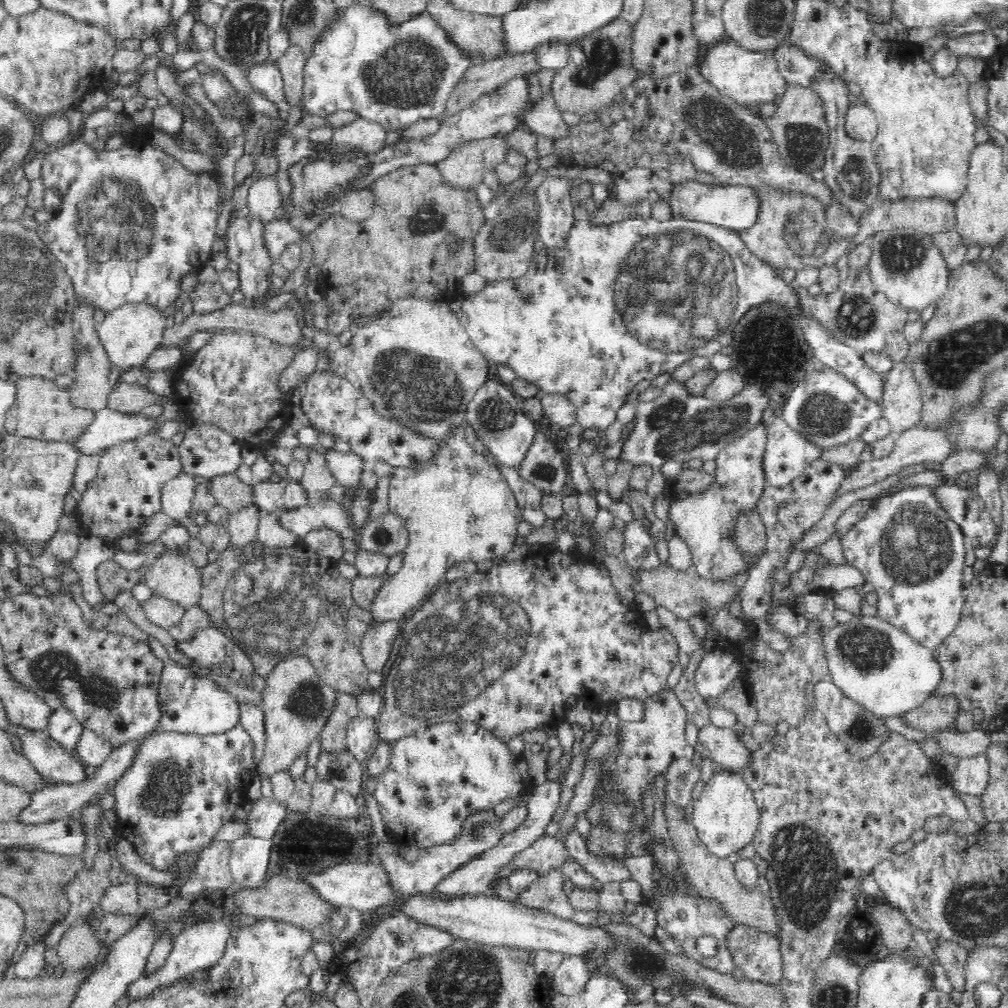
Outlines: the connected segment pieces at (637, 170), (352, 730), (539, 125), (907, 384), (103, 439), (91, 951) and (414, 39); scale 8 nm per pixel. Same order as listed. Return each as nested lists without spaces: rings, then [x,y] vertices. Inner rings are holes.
[[[633,167],[616,176],[616,199],[620,203],[629,204],[634,200],[648,197],[652,189],[652,176],[654,171],[648,167]]]
[[[358,714],[351,718],[346,724],[345,739],[348,751],[358,760],[363,761],[367,752],[372,750],[377,741],[376,717]]]
[[[544,94],[534,103],[532,112],[526,116],[526,123],[532,133],[543,134],[553,140],[564,138],[572,128],[564,122],[562,111],[552,94]]]
[[[894,360],[882,384],[883,417],[889,420],[891,432],[896,436],[920,426],[921,418],[926,414],[921,391],[910,368],[904,360]]]
[[[106,406],[96,410],[92,424],[75,443],[81,446],[86,455],[100,455],[114,443],[146,435],[150,426],[156,425],[157,428],[161,420],[147,419],[141,414],[122,412]]]
[[[92,924],[69,927],[55,947],[65,968],[82,969],[94,962],[102,942],[97,938]]]
[[[356,6],[356,8],[348,8],[346,12],[340,13],[338,22],[329,22],[328,28],[320,35],[320,40],[314,48],[314,52],[307,58],[304,69],[304,86],[303,86],[303,103],[304,108],[308,110],[309,114],[320,115],[323,118],[336,113],[337,110],[348,110],[348,112],[355,112],[359,116],[364,116],[367,121],[378,123],[384,127],[386,132],[397,131],[403,128],[412,126],[415,122],[420,122],[422,119],[438,119],[444,120],[444,112],[446,112],[446,99],[449,97],[452,88],[456,86],[456,82],[462,78],[462,74],[466,72],[469,61],[463,56],[459,48],[453,46],[441,28],[432,16],[426,11],[418,14],[416,18],[412,18],[400,25],[391,26],[380,12],[369,10],[365,6]]]

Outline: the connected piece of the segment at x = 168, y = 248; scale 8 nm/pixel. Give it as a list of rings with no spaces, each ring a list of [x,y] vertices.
[[[136,126],[122,146],[110,152],[96,153],[84,140],[75,140],[50,149],[43,156],[43,184],[58,186],[64,202],[51,221],[37,226],[37,233],[72,277],[74,295],[87,298],[92,306],[104,311],[124,302],[146,302],[161,310],[174,303],[180,293],[181,277],[207,263],[217,237],[218,177],[213,171],[188,170],[172,154],[148,142],[142,129]]]

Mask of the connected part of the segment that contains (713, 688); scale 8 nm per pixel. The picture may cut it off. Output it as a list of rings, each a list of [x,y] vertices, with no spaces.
[[[726,651],[707,654],[696,671],[696,688],[704,698],[718,698],[734,690],[740,682],[740,663]]]

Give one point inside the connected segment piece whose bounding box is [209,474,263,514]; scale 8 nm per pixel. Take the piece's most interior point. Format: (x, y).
(228, 491)

